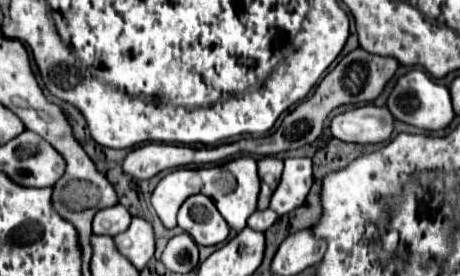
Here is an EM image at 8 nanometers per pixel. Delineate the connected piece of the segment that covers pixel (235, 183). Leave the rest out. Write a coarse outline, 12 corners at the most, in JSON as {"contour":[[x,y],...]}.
{"contour":[[256,160],[178,168],[152,192],[166,228],[178,208],[206,194],[240,232],[258,200]]}

